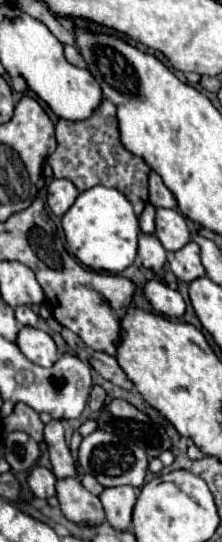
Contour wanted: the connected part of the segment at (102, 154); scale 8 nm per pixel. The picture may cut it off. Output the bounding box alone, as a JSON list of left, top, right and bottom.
[47,100,151,216]

